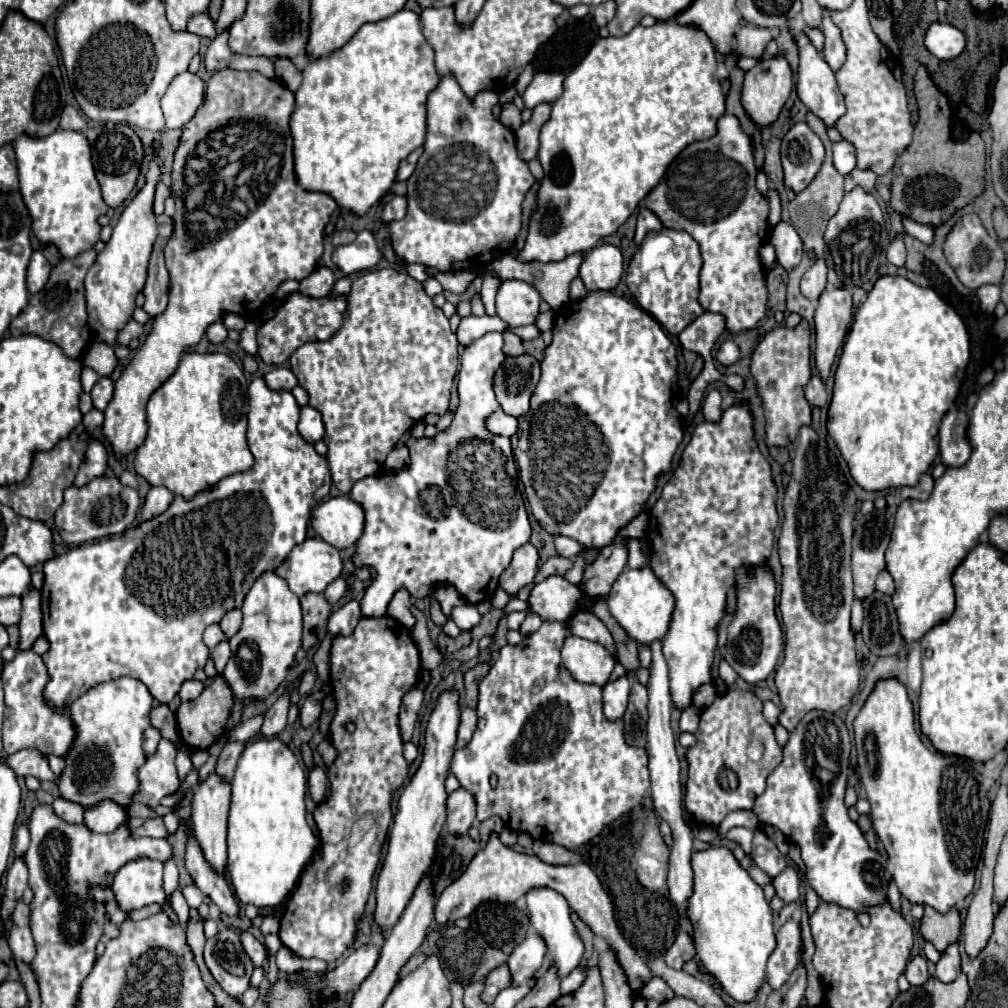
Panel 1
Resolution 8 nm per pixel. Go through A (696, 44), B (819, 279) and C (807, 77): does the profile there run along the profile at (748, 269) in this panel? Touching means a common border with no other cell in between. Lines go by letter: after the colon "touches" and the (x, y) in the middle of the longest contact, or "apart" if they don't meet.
A: touches (679, 153)
B: apart
C: apart

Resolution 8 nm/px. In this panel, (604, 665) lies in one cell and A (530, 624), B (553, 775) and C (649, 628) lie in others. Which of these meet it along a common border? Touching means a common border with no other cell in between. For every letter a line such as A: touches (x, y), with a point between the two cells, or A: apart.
A: apart
B: touches (569, 671)
C: apart

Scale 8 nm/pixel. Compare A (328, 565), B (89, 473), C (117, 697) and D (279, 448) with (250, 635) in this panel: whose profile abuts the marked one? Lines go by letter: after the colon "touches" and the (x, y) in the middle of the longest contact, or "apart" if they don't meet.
A: touches (291, 589)
B: apart
C: apart
D: touches (253, 583)

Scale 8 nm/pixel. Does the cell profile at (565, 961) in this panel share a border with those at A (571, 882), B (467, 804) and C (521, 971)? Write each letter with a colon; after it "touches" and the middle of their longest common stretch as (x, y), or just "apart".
A: touches (553, 890)
B: apart
C: touches (541, 940)

